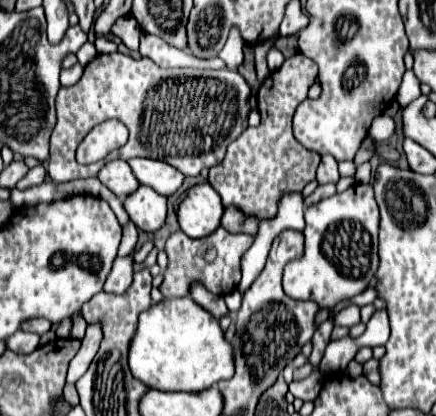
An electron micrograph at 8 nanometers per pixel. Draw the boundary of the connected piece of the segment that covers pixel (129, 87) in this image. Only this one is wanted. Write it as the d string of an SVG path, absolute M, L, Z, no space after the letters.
M119 51L97 55L85 67L83 77L75 85L61 87L57 93L57 125L51 135L49 175L57 183L97 177L97 173L105 165L105 159L91 165L79 165L75 161L75 149L79 141L83 141L83 137L91 131L91 125L97 125L105 119L115 119L115 117L129 127L129 141L121 149L113 151L107 157L107 161L119 159L119 157L123 157L125 161L133 157L149 157L177 167L183 175L199 175L203 167L219 165L225 159L225 151L229 143L235 141L247 129L247 117L251 111L249 95L251 95L251 89L245 83L245 79L231 69L221 69L221 71L161 69L147 57L133 59Z

